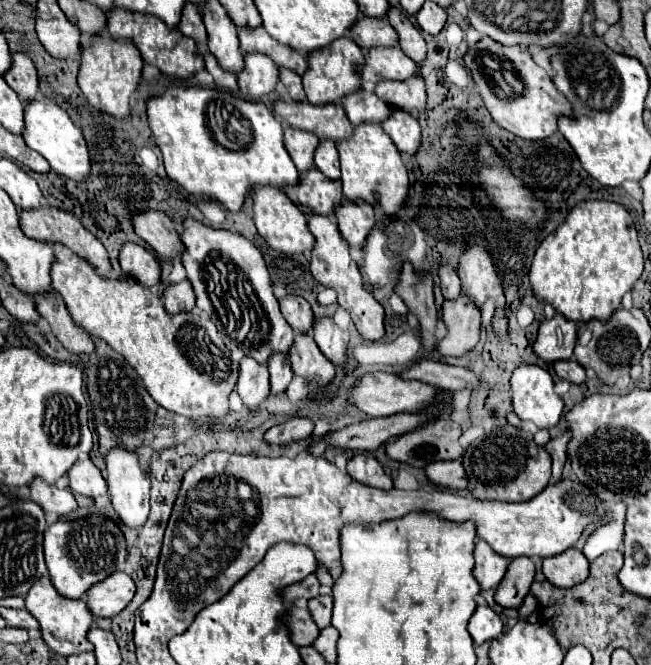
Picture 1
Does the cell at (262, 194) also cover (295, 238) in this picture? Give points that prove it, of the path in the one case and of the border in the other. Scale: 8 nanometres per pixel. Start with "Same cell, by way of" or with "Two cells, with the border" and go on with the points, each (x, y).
Same cell, by way of (293, 217)

